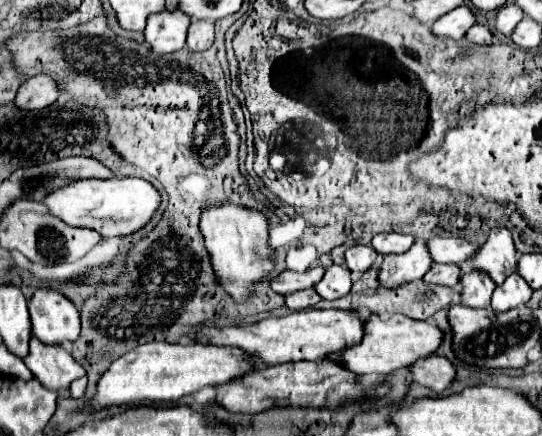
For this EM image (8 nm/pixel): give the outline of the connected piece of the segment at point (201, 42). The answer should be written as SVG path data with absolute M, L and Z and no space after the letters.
M192 21L186 45L192 51L204 51L214 43L214 21Z

